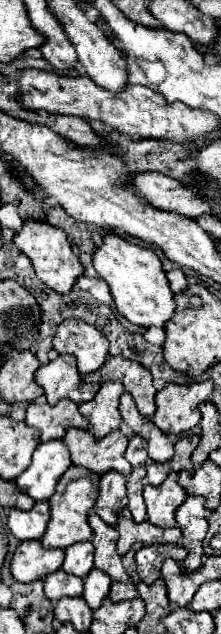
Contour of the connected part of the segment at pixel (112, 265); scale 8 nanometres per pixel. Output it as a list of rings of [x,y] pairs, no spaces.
[[[108,232],[102,236],[102,246],[96,248],[92,256],[92,264],[100,274],[100,278],[104,278],[106,284],[110,286],[112,298],[116,302],[116,310],[128,322],[148,328],[148,326],[164,326],[172,318],[176,310],[174,294],[164,274],[162,262],[152,250],[130,244],[118,234]]]

